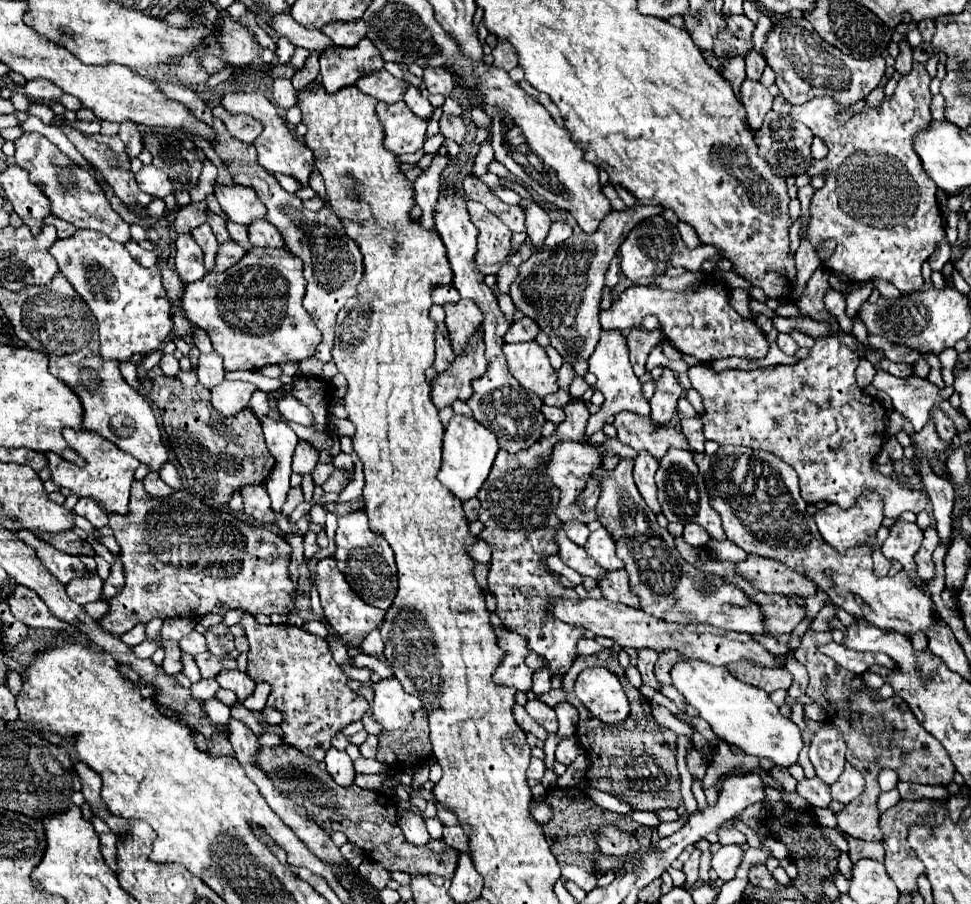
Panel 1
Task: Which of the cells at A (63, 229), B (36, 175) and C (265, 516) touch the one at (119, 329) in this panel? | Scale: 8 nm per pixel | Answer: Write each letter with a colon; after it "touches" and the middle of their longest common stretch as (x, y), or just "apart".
A: touches (69, 236)
B: touches (103, 233)
C: apart

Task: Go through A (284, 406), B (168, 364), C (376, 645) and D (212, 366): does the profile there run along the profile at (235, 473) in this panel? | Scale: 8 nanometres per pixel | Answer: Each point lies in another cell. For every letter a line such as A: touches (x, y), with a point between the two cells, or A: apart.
A: apart
B: touches (164, 373)
C: apart
D: touches (204, 385)

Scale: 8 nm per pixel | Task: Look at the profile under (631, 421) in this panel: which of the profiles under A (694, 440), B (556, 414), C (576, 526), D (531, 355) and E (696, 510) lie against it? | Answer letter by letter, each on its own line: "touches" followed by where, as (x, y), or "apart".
A: touches (684, 436)
B: apart
C: apart
D: apart
E: touches (670, 447)

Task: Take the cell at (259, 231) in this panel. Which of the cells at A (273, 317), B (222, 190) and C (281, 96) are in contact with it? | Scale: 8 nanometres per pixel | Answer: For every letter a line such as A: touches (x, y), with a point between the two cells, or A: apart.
A: touches (268, 247)
B: touches (255, 219)
C: apart

